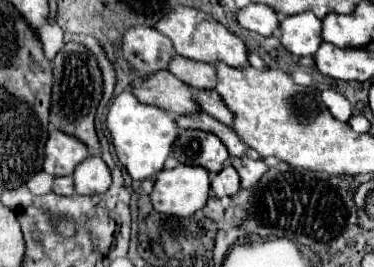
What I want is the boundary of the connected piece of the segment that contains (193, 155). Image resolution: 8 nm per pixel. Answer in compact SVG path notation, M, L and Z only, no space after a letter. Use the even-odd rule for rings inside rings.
M184 130L182 136L174 142L172 154L182 164L204 166L208 172L220 172L230 158L226 146L218 136L204 130Z

